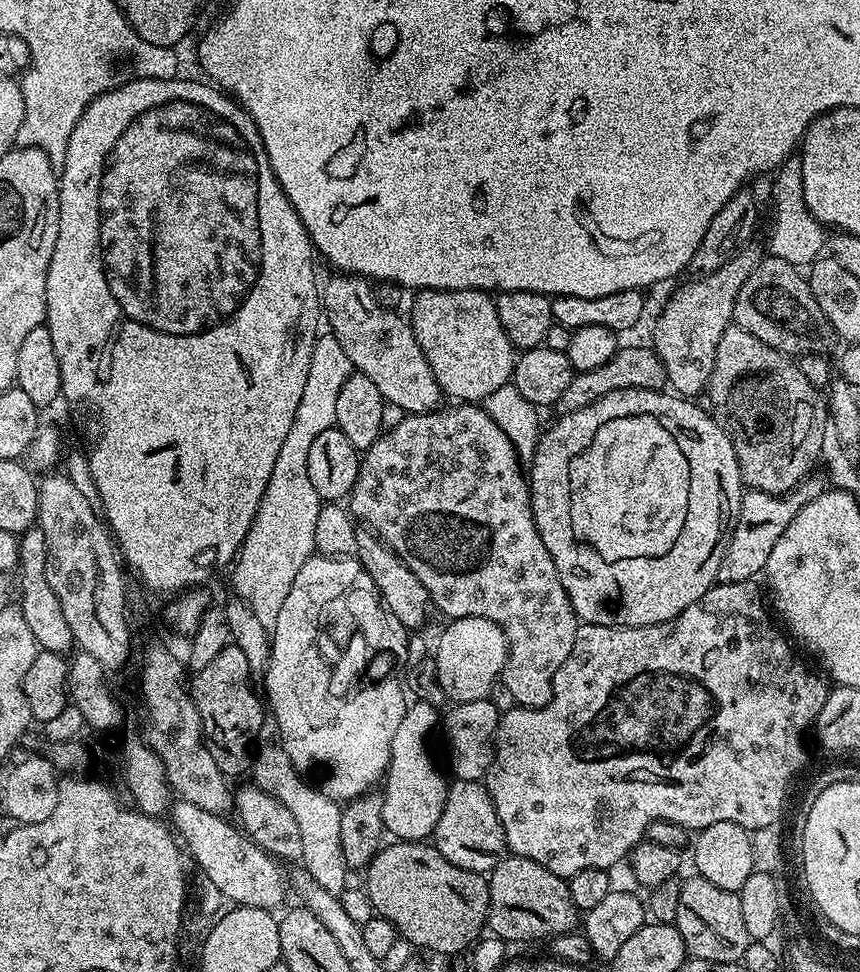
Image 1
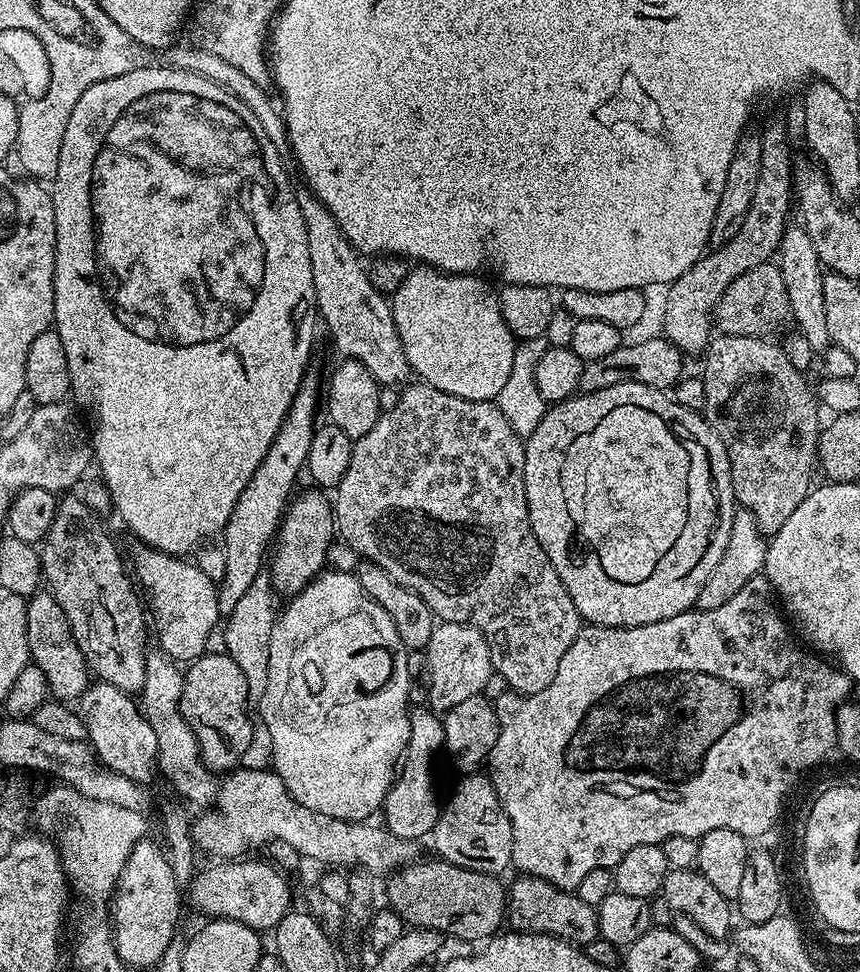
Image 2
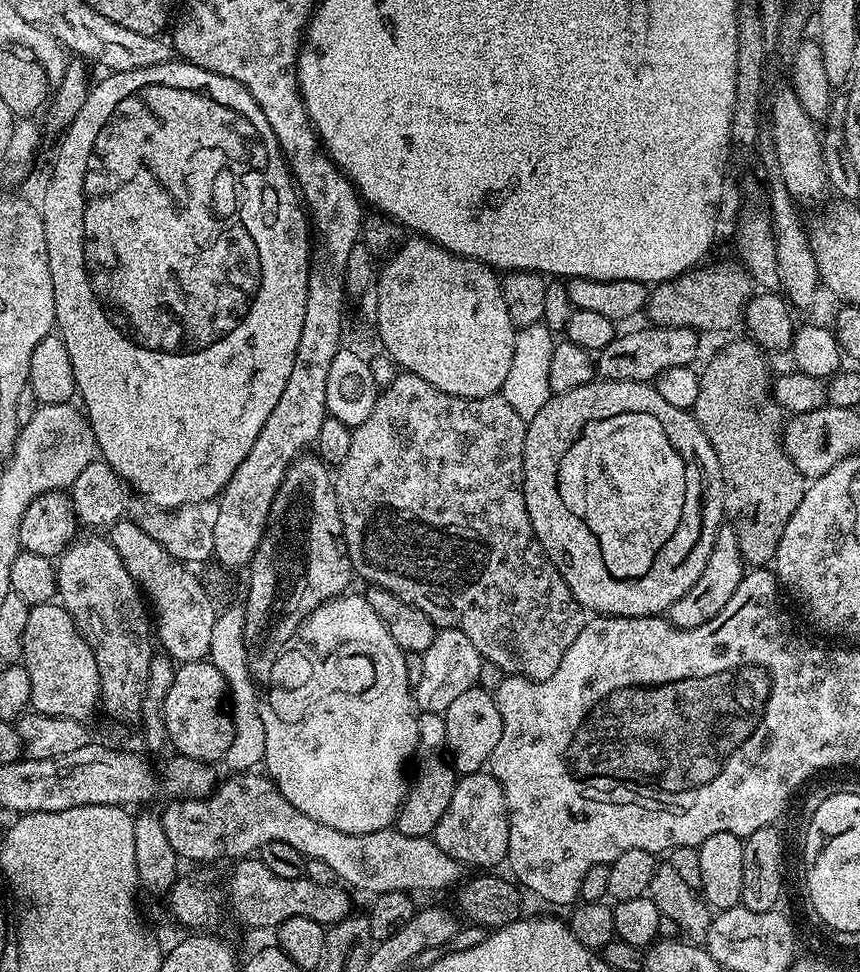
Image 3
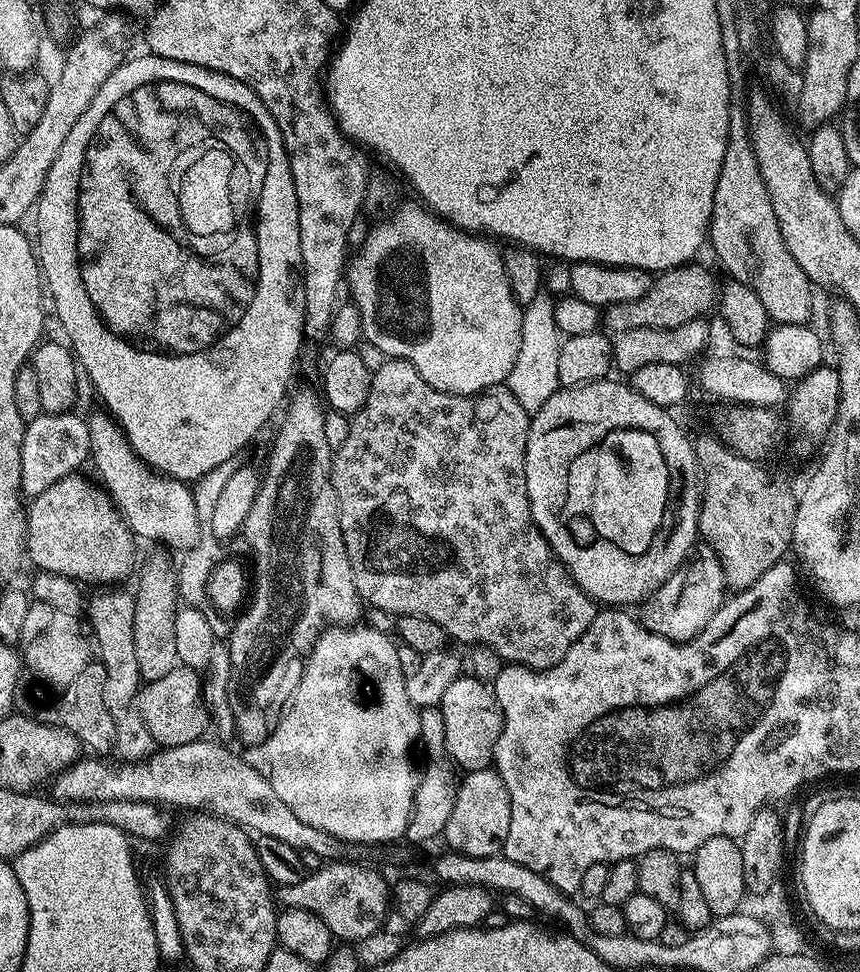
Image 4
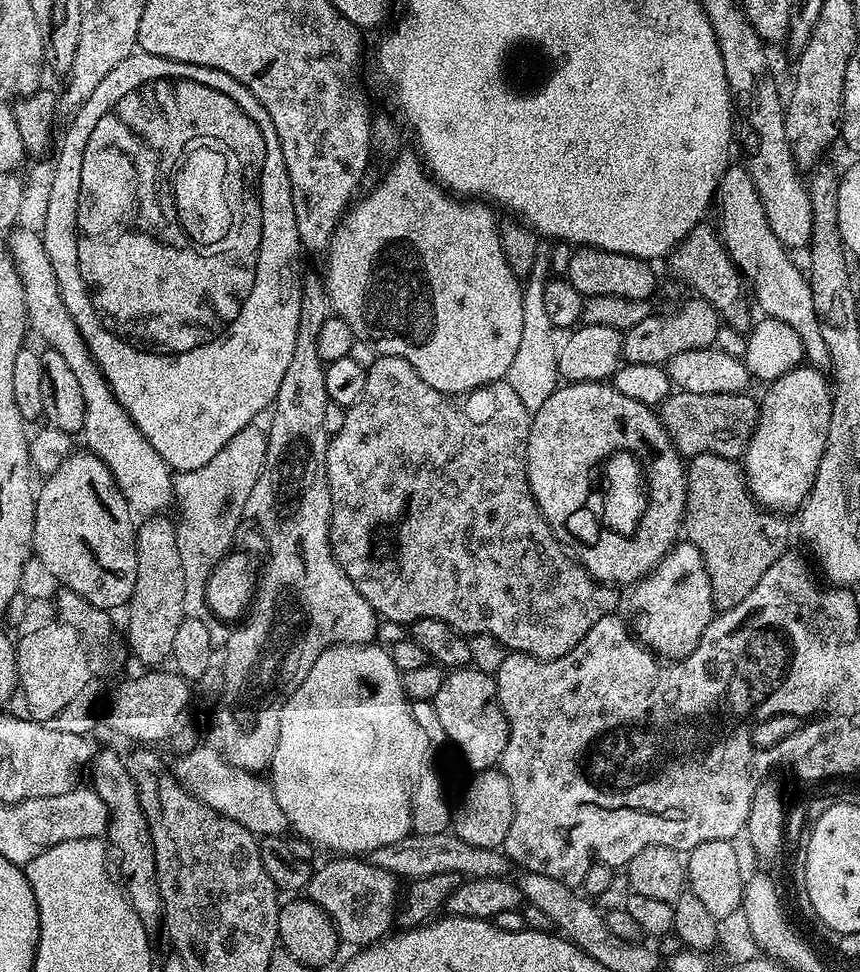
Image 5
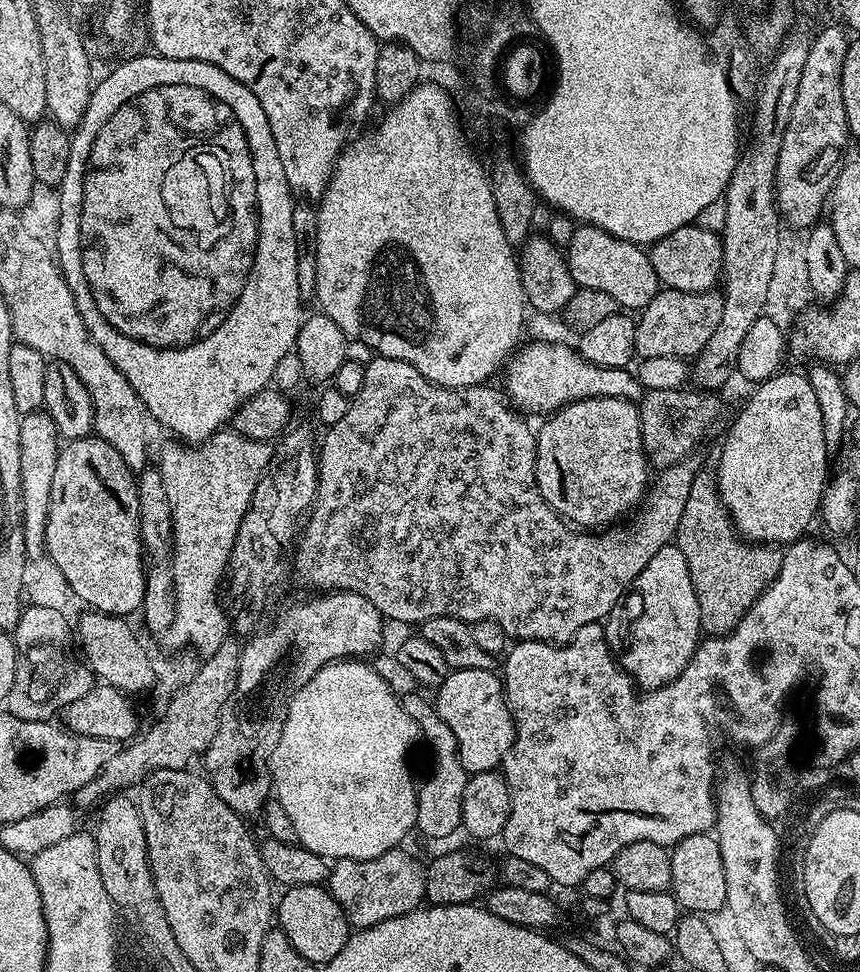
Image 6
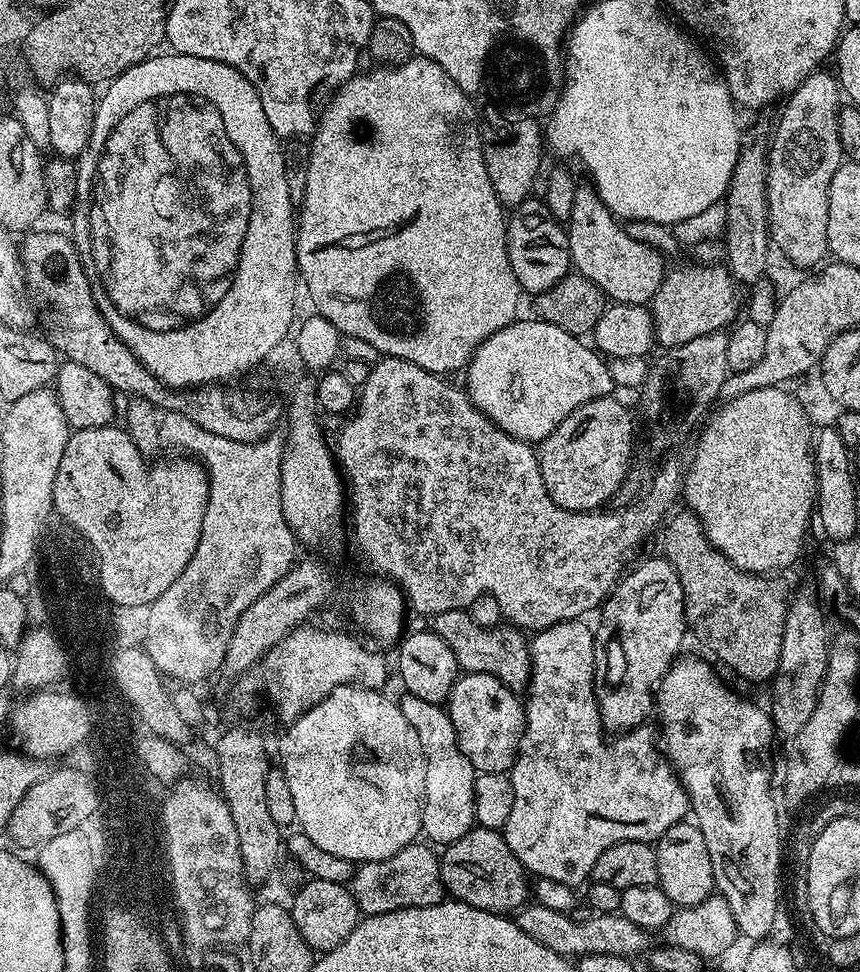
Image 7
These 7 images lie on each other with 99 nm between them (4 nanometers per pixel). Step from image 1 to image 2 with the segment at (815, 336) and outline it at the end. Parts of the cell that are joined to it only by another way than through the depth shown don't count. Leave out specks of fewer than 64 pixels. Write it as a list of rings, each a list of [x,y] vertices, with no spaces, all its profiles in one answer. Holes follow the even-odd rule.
[[[769,262],[755,266],[741,277],[734,278],[722,294],[714,311],[714,328],[726,336],[763,336],[775,337],[775,332],[784,323],[791,321],[792,310],[787,298],[786,285],[779,267]]]

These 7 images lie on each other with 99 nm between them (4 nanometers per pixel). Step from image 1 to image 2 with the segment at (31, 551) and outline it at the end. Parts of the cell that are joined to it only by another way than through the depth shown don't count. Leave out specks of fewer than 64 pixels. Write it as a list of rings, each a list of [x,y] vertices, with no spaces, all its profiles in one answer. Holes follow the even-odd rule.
[[[41,590],[28,600],[26,610],[26,634],[28,635],[28,655],[31,663],[42,670],[46,676],[49,693],[60,702],[76,702],[90,685],[90,669],[84,661],[84,655],[79,646],[76,645],[74,634],[70,630],[70,622],[66,622],[66,614],[62,614],[62,606],[52,597],[51,591]]]

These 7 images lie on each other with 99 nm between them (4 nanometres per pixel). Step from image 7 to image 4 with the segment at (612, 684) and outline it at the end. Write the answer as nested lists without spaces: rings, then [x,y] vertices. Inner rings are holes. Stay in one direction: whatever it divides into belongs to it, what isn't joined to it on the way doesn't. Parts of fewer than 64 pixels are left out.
[[[704,542],[699,545],[698,554],[693,555],[680,569],[658,588],[653,596],[643,601],[642,623],[654,634],[677,642],[694,639],[718,614],[726,599],[724,566],[712,545]]]

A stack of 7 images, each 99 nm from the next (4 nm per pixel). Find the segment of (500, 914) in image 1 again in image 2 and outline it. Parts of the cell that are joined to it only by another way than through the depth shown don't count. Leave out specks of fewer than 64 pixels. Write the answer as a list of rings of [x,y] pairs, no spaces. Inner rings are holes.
[[[523,874],[507,889],[507,917],[509,929],[517,932],[537,932],[547,936],[557,936],[570,944],[583,946],[600,939],[597,905],[582,902],[575,891],[556,888],[542,878],[534,878]]]

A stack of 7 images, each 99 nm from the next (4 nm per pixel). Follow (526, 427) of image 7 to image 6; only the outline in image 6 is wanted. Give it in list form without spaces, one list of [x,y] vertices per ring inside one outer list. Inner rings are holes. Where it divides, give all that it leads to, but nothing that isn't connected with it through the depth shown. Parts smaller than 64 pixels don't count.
[[[526,344],[507,361],[502,372],[503,391],[511,407],[521,413],[551,414],[565,404],[571,404],[573,400],[585,400],[595,396],[617,396],[633,402],[639,402],[644,396],[646,390],[637,380],[635,371],[628,368],[594,366],[586,358],[582,358],[575,347],[567,348],[564,344]]]

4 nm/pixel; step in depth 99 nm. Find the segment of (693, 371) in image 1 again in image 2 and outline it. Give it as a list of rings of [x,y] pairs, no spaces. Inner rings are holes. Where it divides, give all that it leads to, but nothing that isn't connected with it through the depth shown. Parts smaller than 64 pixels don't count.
[[[777,112],[768,117],[758,135],[762,146],[761,169],[742,226],[729,242],[704,253],[694,266],[670,284],[662,334],[685,354],[698,351],[701,353],[708,346],[712,336],[711,314],[722,294],[734,278],[741,277],[755,266],[769,263],[775,257],[780,249],[784,229],[790,220],[788,212],[792,210],[794,202],[794,160],[793,157],[790,158],[792,144],[787,138],[783,113]]]

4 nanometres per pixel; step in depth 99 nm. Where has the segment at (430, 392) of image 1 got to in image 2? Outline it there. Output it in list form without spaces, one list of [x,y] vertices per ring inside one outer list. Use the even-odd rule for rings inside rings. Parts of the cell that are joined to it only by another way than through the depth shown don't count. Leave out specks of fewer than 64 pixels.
[[[306,186],[297,187],[295,193],[298,210],[302,210],[302,218],[306,222],[316,311],[323,327],[325,324],[332,335],[333,346],[341,352],[341,357],[362,362],[362,366],[366,366],[366,370],[370,370],[382,386],[403,385],[409,379],[410,369],[406,350],[402,350],[402,338],[398,338],[398,330],[394,326],[391,303],[385,293],[374,290],[367,267],[363,263],[360,265],[361,257],[344,237],[327,206]]]

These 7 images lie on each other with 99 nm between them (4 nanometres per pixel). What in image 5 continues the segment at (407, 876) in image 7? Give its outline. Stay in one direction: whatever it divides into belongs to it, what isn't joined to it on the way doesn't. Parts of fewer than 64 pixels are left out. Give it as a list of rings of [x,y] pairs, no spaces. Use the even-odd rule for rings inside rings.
[[[364,858],[332,859],[336,860],[313,871],[306,889],[307,899],[314,901],[332,919],[345,945],[367,946],[385,939],[393,931],[396,919],[397,877]]]

